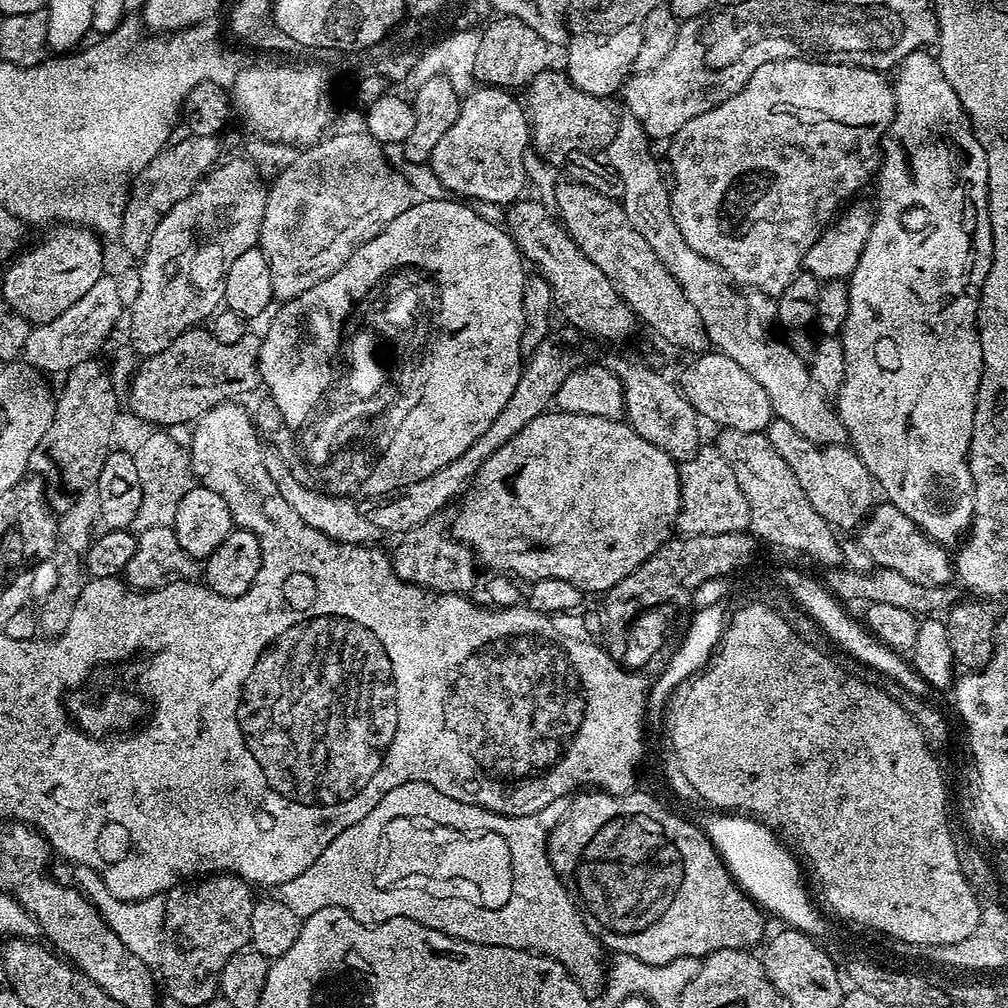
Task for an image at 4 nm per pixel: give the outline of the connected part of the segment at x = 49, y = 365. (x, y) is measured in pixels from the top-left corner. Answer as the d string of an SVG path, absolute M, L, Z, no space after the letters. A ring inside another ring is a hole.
M110 274L100 276L86 290L86 294L78 298L70 309L64 310L58 318L49 323L33 325L32 330L26 338L23 361L41 372L60 372L66 374L80 362L91 359L95 352L113 330L124 307L118 297L117 279Z

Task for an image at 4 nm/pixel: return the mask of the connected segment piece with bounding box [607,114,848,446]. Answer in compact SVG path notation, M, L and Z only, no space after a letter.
M621 115L616 136L608 147L608 165L620 179L622 203L627 217L658 254L666 270L677 279L686 297L698 308L709 345L715 351L726 354L726 358L734 358L734 362L738 362L738 366L742 366L742 370L746 370L746 374L750 374L750 378L754 378L754 382L766 390L775 419L790 422L790 426L794 426L802 438L810 438L810 442L815 444L843 445L848 440L846 426L836 415L829 397L811 377L805 357L794 351L778 331L775 299L761 292L741 291L728 279L719 264L702 258L696 250L686 246L686 238L682 238L682 230L678 230L672 217L669 185L664 184L658 174L659 159L648 153L648 144L650 138L643 126L634 117Z

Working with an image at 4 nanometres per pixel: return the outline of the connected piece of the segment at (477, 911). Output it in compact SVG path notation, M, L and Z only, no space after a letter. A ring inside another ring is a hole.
M411 780L387 792L382 798L382 802L378 802L378 806L374 806L374 810L370 810L370 814L366 814L366 818L362 818L362 822L354 822L354 826L342 830L342 834L338 834L338 838L334 838L334 842L330 842L330 846L326 846L326 850L322 850L322 854L318 854L318 858L314 858L314 862L310 862L310 866L306 866L306 870L302 870L290 882L279 885L278 896L294 910L294 914L298 914L302 918L314 914L318 910L326 910L329 906L338 906L363 924L375 926L386 922L390 918L410 918L414 922L422 922L422 926L430 926L434 930L445 932L448 936L466 942L485 944L486 946L510 946L527 952L538 952L541 956L549 956L558 962L562 962L562 966L566 966L566 970L576 979L578 986L582 986L585 994L589 998L596 998L599 997L604 986L606 975L605 949L600 941L594 938L594 934L590 934L590 930L576 906L576 901L573 900L571 894L566 890L566 886L560 881L560 875L556 873L548 857L548 835L552 833L552 827L568 813L569 803L569 797L563 796L554 802L550 802L550 806L546 806L534 814L503 816L473 804L458 802L421 780ZM420 810L426 810L432 818L438 818L438 820L470 822L470 828L474 828L476 834L480 834L482 838L488 832L496 834L496 838L502 838L502 842L506 846L506 854L510 854L510 871L508 871L510 873L510 894L503 894L501 904L488 905L488 902L486 902L480 903L474 908L466 902L446 902L442 898L436 898L436 900L400 900L398 892L376 892L376 890L372 890L372 864L374 864L374 860L382 860L384 848L380 848L380 846L382 846L382 842L388 842L388 836L384 832L380 832L382 824L388 818L401 820L403 816L420 816Z

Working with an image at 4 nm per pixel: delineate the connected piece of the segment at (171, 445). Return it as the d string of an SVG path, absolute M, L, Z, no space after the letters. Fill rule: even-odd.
M152 430L148 437L134 448L134 466L138 466L138 478L142 481L142 506L134 518L132 528L145 532L154 526L171 528L178 514L182 498L194 487L192 462L189 453L164 430Z

